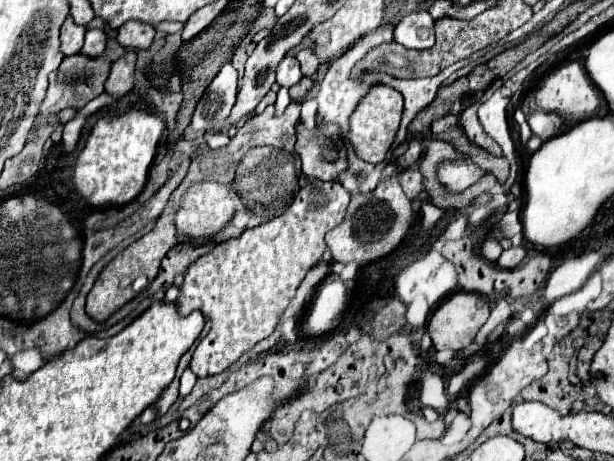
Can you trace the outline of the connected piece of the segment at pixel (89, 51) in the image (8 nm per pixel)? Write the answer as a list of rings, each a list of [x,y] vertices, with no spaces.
[[[88,29],[86,31],[86,39],[84,39],[84,47],[82,47],[82,55],[86,57],[100,57],[104,53],[106,47],[106,35],[100,29]]]

